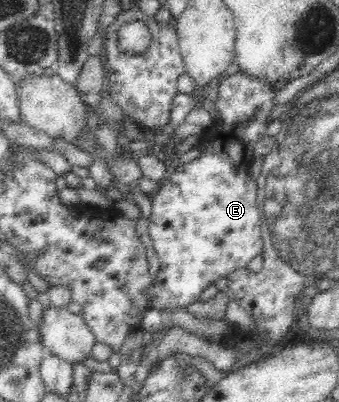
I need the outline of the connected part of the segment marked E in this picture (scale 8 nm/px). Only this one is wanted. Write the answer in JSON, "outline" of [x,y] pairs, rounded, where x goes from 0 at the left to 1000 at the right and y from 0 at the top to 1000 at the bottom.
{"outline":[[[708,177],[655,194],[637,209],[640,239],[628,249],[640,291],[625,313],[611,318],[584,351],[596,368],[590,383],[560,403],[513,410],[493,438],[469,453],[451,483],[448,525],[440,535],[437,582],[472,657],[469,677],[445,711],[434,711],[428,739],[440,766],[496,786],[499,776],[552,766],[558,756],[587,749],[605,716],[652,692],[702,672],[723,672],[729,654],[773,632],[770,530],[761,502],[761,458],[735,435],[735,413],[749,391],[749,368],[764,348],[788,336],[805,303],[799,284],[811,274],[817,214],[776,197],[740,192]]]}

